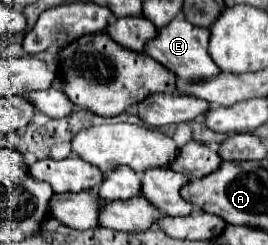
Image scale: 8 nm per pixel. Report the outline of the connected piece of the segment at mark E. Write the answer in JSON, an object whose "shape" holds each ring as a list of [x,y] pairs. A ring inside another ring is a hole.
{"shape":[[[184,17],[174,19],[168,27],[158,31],[158,37],[152,39],[146,45],[146,55],[150,55],[152,59],[156,59],[158,63],[162,63],[164,67],[168,67],[178,79],[186,81],[186,83],[196,83],[196,81],[206,81],[212,79],[212,75],[220,75],[220,67],[210,59],[208,53],[208,29],[204,27],[194,27],[192,23],[188,23]]]}

